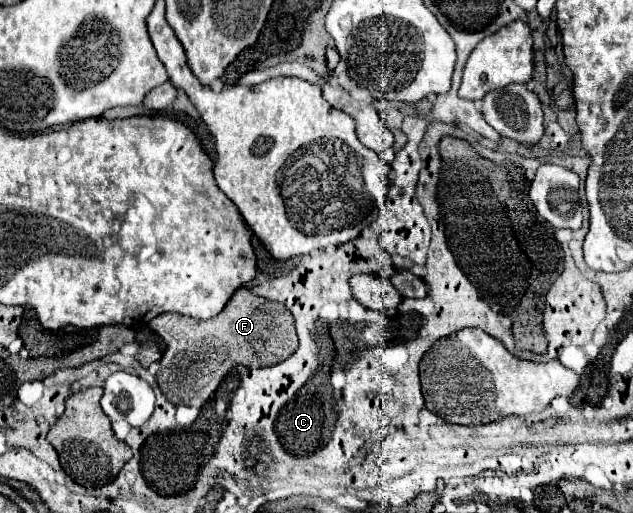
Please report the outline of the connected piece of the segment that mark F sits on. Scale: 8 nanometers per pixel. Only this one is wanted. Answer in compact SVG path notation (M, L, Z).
M244 286L234 292L226 308L216 318L196 320L182 314L160 314L150 322L150 328L168 344L156 372L162 394L172 404L186 404L194 408L204 406L210 392L220 386L232 366L272 366L288 358L298 346L294 318L288 308L280 302L258 298Z

